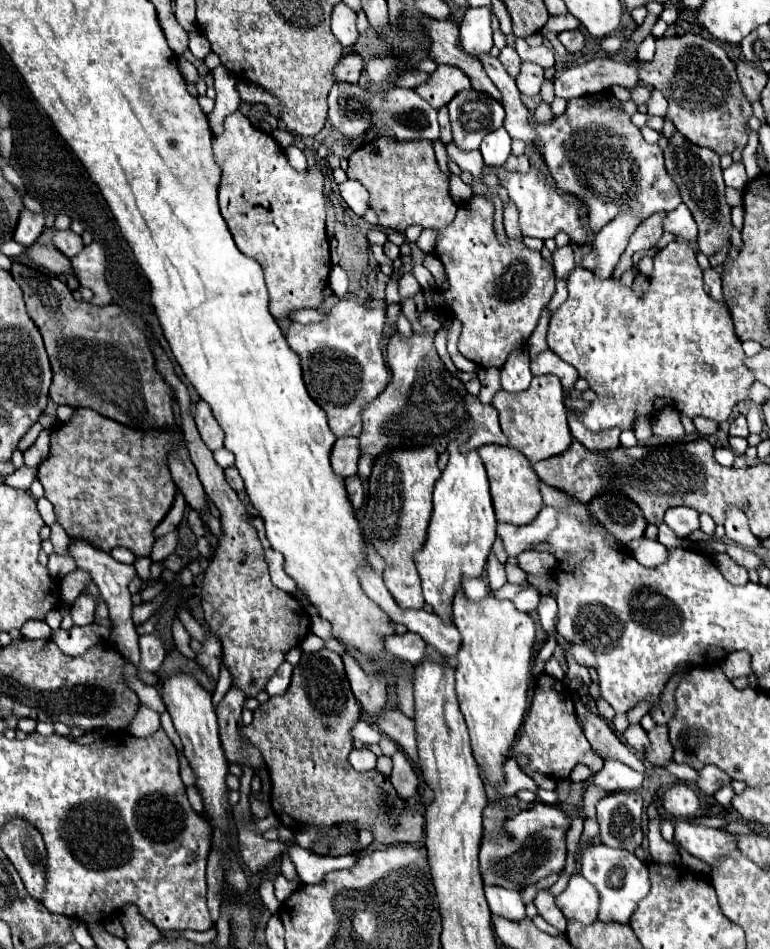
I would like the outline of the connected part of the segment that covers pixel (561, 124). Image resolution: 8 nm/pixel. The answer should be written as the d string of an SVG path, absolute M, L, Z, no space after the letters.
M598 92L580 98L568 100L566 112L554 118L548 124L536 124L538 130L538 150L556 180L556 186L582 200L588 208L588 224L590 230L596 234L604 228L610 220L614 220L622 212L634 212L640 216L640 222L660 210L674 210L680 200L680 192L672 178L664 168L664 156L658 144L648 144L640 130L630 122L630 116L622 110L620 100L612 92Z

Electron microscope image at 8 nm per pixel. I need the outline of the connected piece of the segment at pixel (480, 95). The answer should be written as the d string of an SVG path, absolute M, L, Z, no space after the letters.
M462 90L450 104L450 122L454 144L462 150L476 150L488 132L502 126L504 108L486 92Z

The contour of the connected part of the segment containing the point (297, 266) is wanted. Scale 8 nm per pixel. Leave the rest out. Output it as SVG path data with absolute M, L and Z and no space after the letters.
M234 112L226 116L226 130L212 140L214 162L222 170L220 182L220 210L222 216L234 236L238 250L244 256L258 260L264 270L266 286L270 292L270 314L274 318L288 318L294 310L302 308L318 308L324 302L324 288L330 274L330 244L324 228L326 212L324 212L324 176L319 162L306 172L294 170L278 142L266 132L258 130L248 122L242 112Z

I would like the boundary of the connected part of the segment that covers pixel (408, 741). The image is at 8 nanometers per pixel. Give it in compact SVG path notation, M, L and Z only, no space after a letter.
M384 710L378 718L376 718L380 730L384 734L388 734L394 742L398 742L404 752L408 754L408 758L412 762L418 762L418 752L416 752L416 732L414 732L414 720L410 720L408 716L404 716L398 710Z

